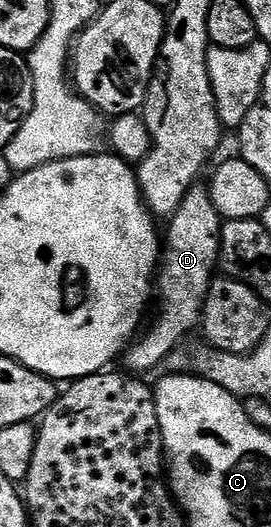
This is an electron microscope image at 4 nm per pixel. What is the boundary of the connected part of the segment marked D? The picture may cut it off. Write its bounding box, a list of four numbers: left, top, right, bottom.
[126,185,224,373]

